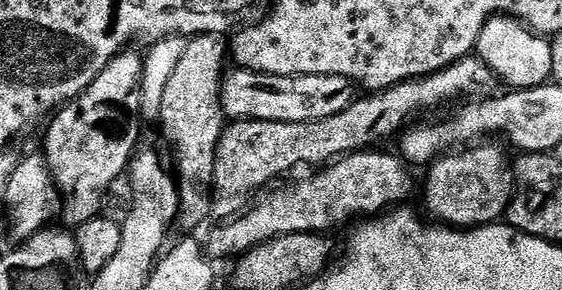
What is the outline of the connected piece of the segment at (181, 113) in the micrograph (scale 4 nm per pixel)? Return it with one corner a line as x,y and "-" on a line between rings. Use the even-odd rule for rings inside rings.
202,33
185,41
183,59
175,66
167,87
161,89
161,129
177,160
175,180
179,186
179,217
197,225
209,213
209,189
214,188
213,172
219,139
225,134
227,118
221,110
221,79
227,72
227,45
220,36

